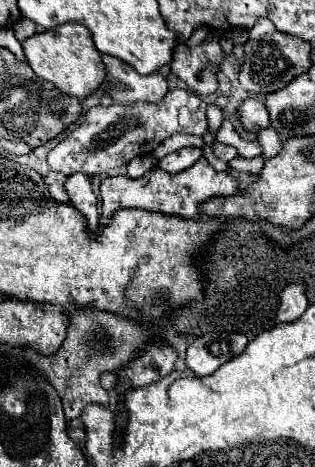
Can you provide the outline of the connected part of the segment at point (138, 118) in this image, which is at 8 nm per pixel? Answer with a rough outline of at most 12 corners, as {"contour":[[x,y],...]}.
{"contour":[[189,90],[159,104],[95,106],[49,152],[65,176],[107,174],[175,132],[211,134],[243,158],[261,144],[211,132]]}

